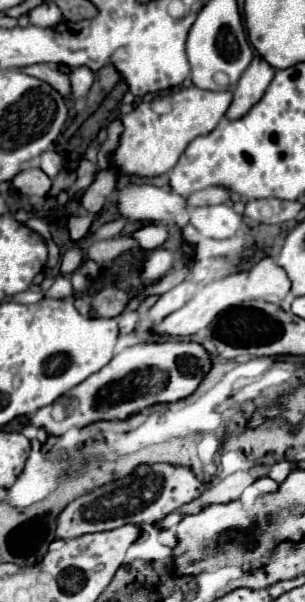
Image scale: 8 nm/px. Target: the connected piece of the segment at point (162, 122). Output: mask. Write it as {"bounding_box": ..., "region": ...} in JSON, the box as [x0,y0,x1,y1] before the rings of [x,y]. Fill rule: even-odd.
{"bounding_box":[111,86,233,178],"region":[[[189,86],[157,96],[149,102],[139,102],[129,114],[121,116],[123,134],[119,136],[117,150],[111,154],[111,166],[119,176],[153,178],[169,172],[193,138],[211,132],[219,124],[231,106],[231,100],[233,94],[229,90],[209,92]]]}

